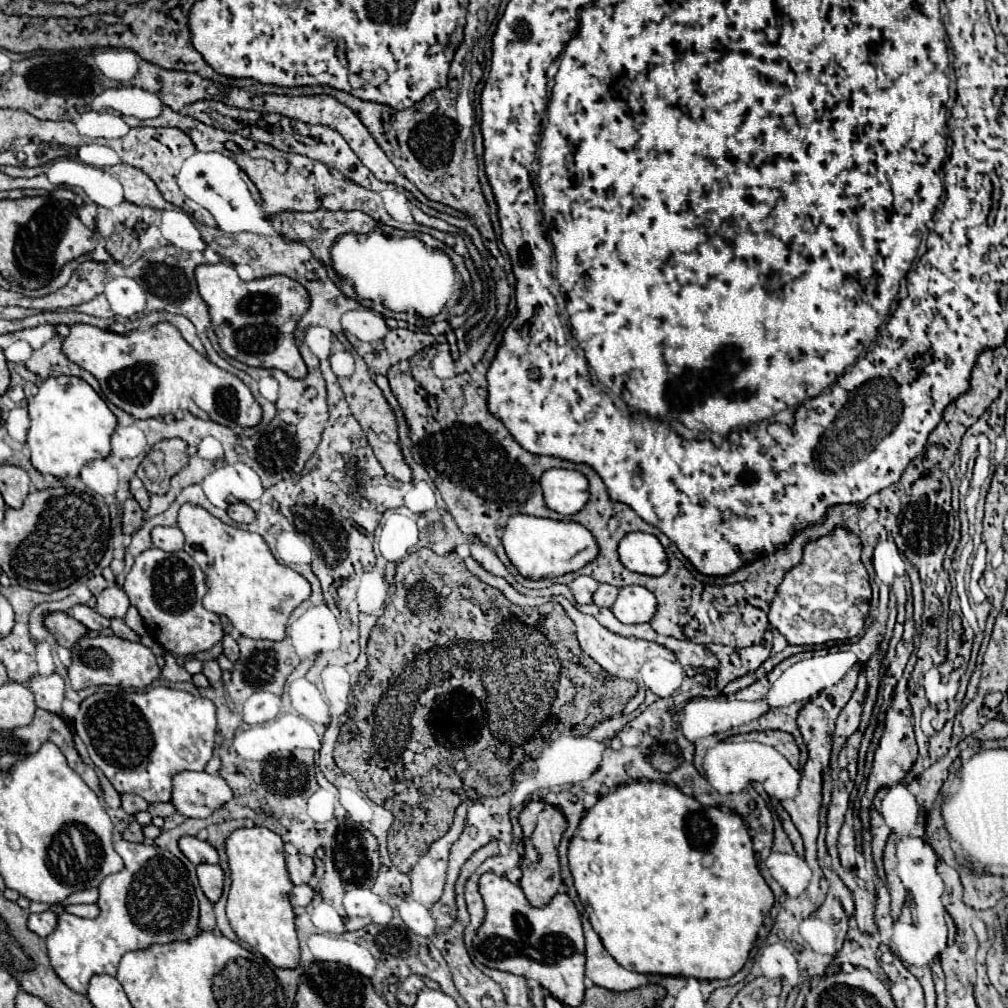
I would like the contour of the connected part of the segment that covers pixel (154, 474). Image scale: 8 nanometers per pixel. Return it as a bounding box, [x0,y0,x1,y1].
[137,439,187,495]

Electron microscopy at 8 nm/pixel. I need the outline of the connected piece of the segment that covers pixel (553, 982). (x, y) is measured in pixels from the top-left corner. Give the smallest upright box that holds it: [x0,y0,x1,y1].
[471,873,585,1007]

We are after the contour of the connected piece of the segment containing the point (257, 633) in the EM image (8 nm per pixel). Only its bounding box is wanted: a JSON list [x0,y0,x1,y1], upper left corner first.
[177,505,311,641]

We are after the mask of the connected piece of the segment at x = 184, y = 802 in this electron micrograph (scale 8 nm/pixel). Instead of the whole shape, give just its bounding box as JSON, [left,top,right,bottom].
[171,771,233,817]

